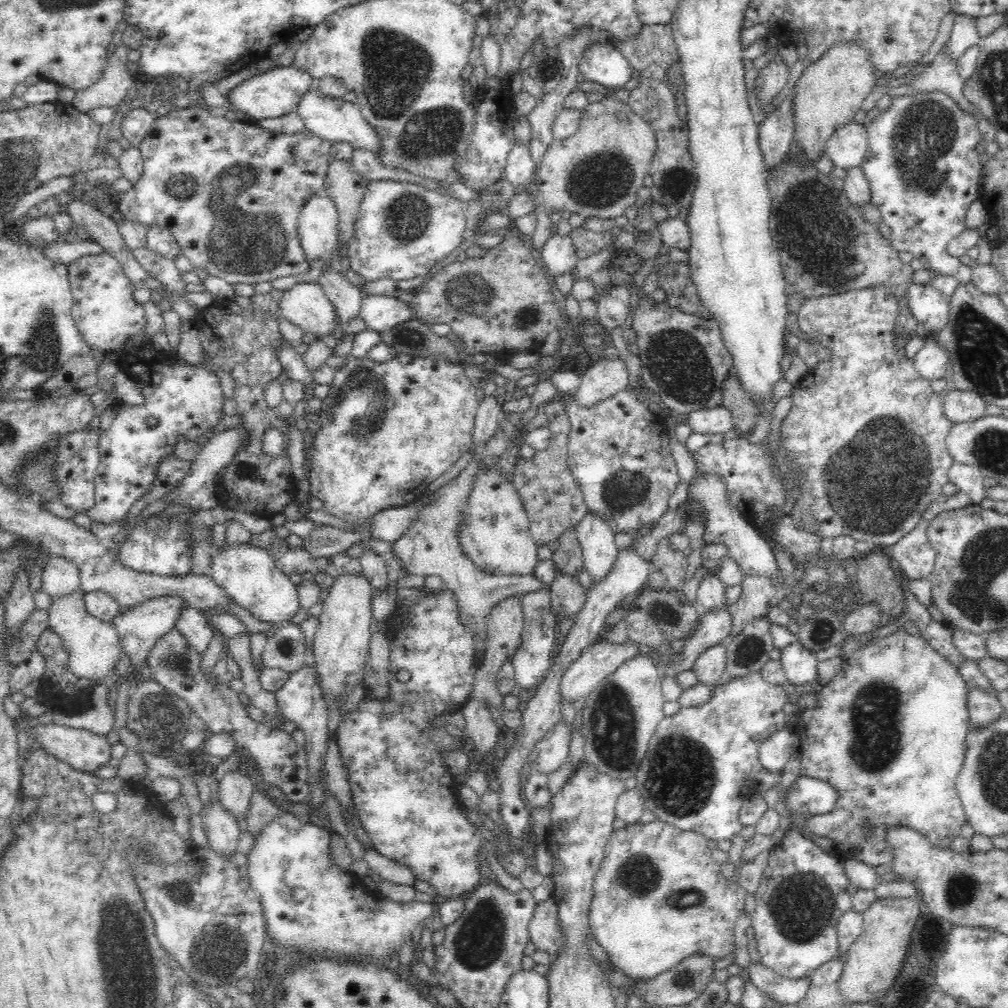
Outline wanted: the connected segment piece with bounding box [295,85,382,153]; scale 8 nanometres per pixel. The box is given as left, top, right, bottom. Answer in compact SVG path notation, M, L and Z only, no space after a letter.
M315 85L304 92L295 111L298 116L302 117L305 129L324 140L332 143L348 142L354 148L367 148L373 153L382 150L382 143L380 143L376 131L366 124L366 119L362 117L362 113L358 111L358 107L354 103L346 102L342 98L328 97L320 92Z

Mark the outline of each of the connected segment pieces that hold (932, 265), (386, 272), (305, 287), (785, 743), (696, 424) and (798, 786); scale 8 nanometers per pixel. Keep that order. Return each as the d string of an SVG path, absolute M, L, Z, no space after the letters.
M940 91L917 92L915 95L891 97L892 105L888 110L879 112L879 115L867 126L867 152L864 160L859 164L868 179L870 190L868 192L868 202L878 208L881 220L886 226L890 227L891 236L888 238L889 243L898 252L910 252L913 258L923 264L923 268L933 272L933 274L954 276L958 284L966 284L971 281L972 265L963 265L958 258L950 256L947 251L948 243L956 238L963 230L966 230L965 216L969 206L976 200L976 194L980 191L980 179L982 176L981 155L976 151L976 146L983 140L979 124L971 114L963 111L957 106L950 95Z
M370 181L355 222L356 237L349 242L350 269L365 281L390 278L408 280L424 276L442 262L464 240L466 230L463 202L440 190L429 190L413 182Z
M317 282L296 283L284 290L278 312L304 333L312 333L320 339L338 332L332 303Z
M792 726L770 734L759 746L759 759L766 770L781 773L792 754L792 744L798 739Z
M721 404L714 408L702 408L688 412L685 420L694 432L708 436L714 434L724 435L733 429L733 416Z
M798 778L785 798L786 813L798 813L802 818L830 813L838 802L838 791L830 783L814 778Z

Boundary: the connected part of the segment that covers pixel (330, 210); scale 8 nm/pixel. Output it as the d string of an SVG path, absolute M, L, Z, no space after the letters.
M324 193L311 196L301 208L297 231L308 261L329 256L337 245L336 205Z

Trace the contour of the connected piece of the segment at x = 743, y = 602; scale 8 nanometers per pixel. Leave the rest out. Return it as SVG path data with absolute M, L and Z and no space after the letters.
M743 574L740 586L742 594L734 604L731 616L731 636L736 636L751 620L766 615L788 594L780 579L771 576Z

